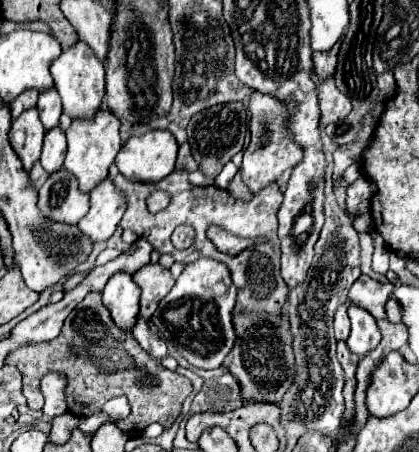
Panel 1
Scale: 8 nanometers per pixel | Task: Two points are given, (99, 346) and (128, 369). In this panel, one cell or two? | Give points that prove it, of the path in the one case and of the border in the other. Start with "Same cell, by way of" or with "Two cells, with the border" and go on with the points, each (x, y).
Same cell, by way of (117, 351)

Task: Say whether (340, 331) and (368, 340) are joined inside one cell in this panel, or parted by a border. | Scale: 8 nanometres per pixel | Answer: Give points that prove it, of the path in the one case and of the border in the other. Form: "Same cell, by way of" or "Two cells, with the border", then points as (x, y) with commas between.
Two cells, with the border (346, 341), (351, 330), (351, 322), (348, 316), (349, 303)

